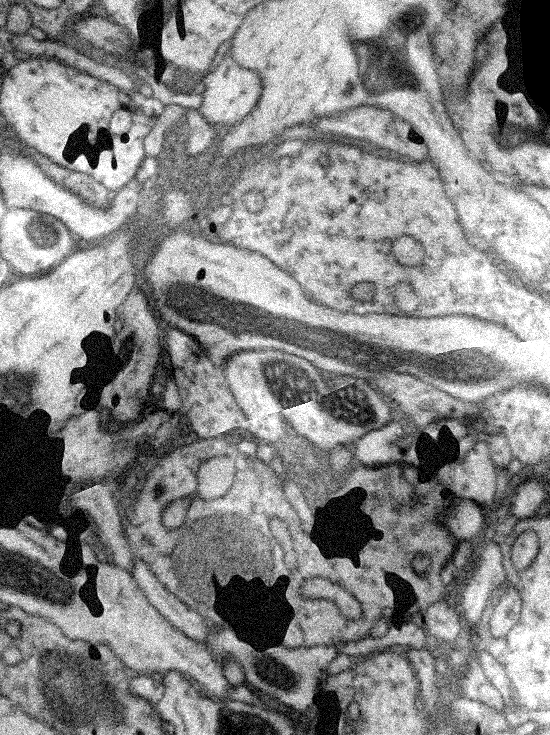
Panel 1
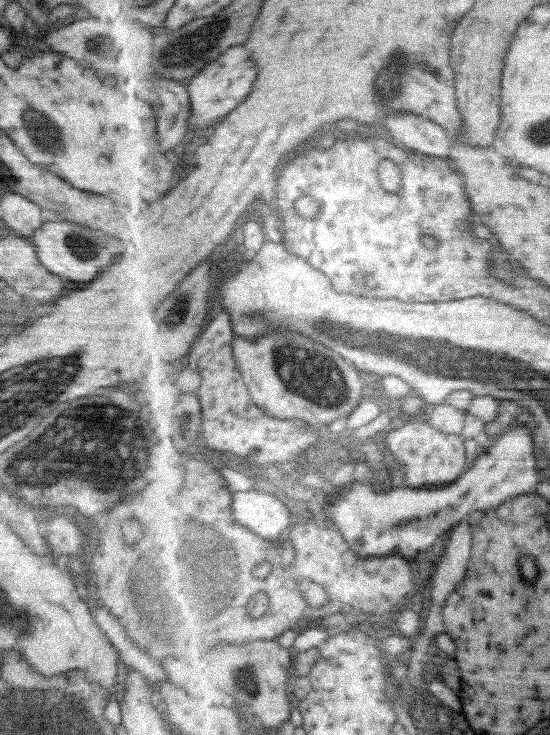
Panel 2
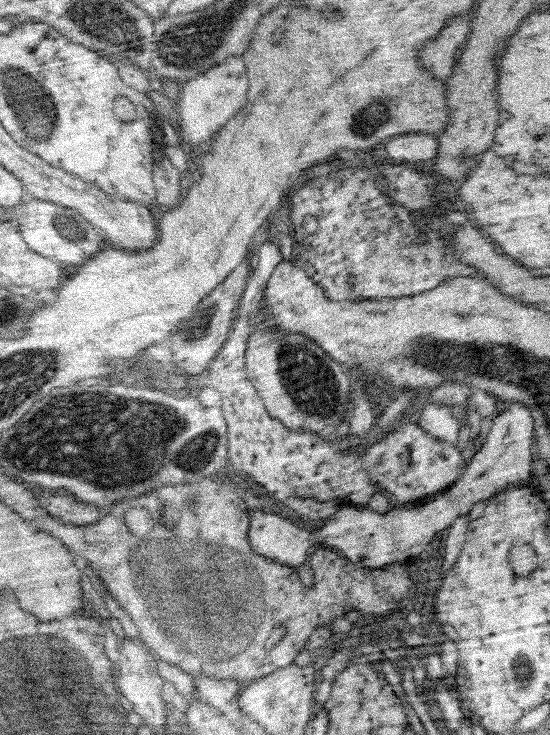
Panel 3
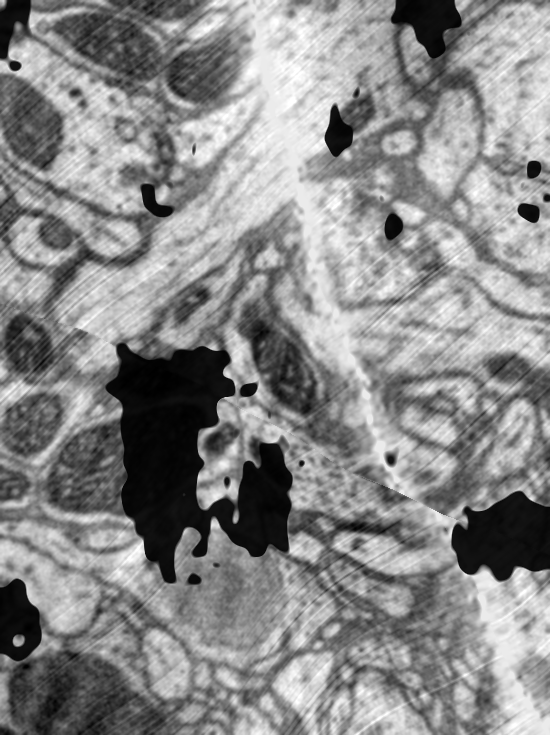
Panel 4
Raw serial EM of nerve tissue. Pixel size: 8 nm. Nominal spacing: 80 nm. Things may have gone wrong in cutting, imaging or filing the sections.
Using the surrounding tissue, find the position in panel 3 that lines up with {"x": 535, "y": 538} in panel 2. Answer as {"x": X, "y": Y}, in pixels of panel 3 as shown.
{"x": 528, "y": 530}

